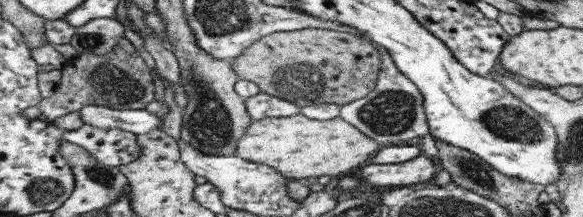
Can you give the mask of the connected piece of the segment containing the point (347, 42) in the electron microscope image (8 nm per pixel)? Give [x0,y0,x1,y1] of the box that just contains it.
[232,28,383,108]

